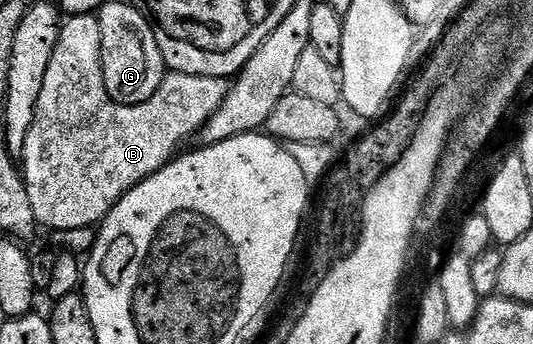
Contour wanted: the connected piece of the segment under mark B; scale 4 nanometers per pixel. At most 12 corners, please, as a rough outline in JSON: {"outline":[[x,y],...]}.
{"outline":[[96,16],[59,28],[21,156],[36,224],[102,224],[225,101],[105,89]]}

